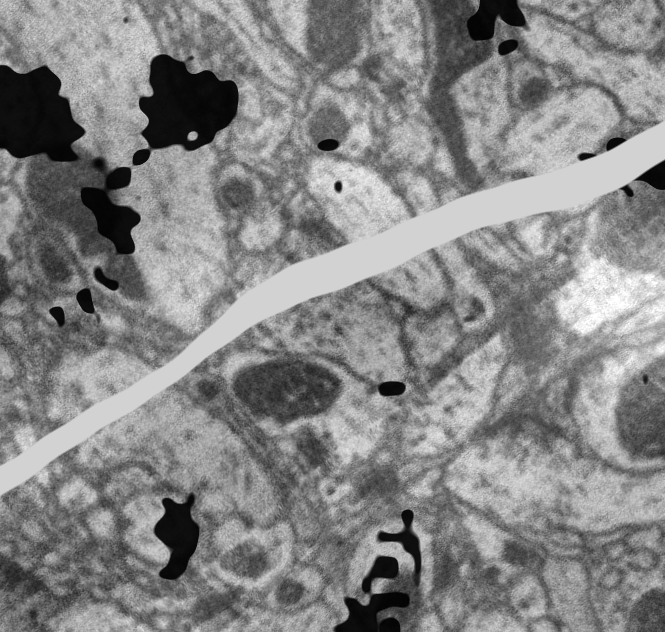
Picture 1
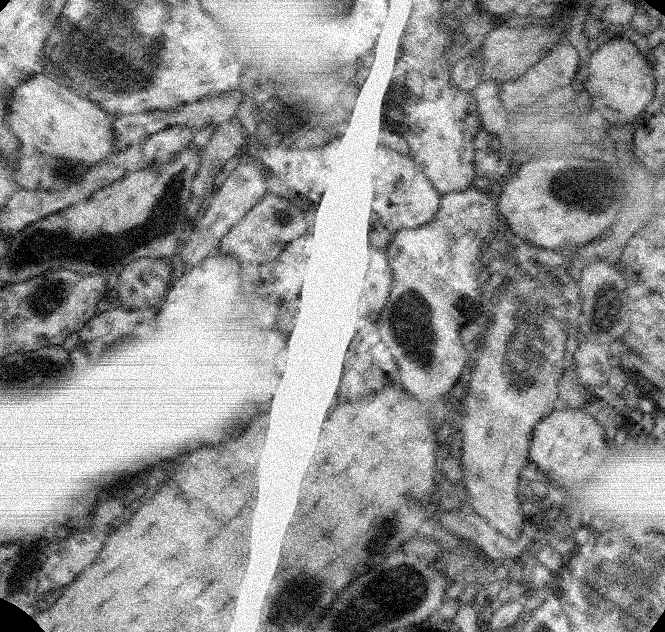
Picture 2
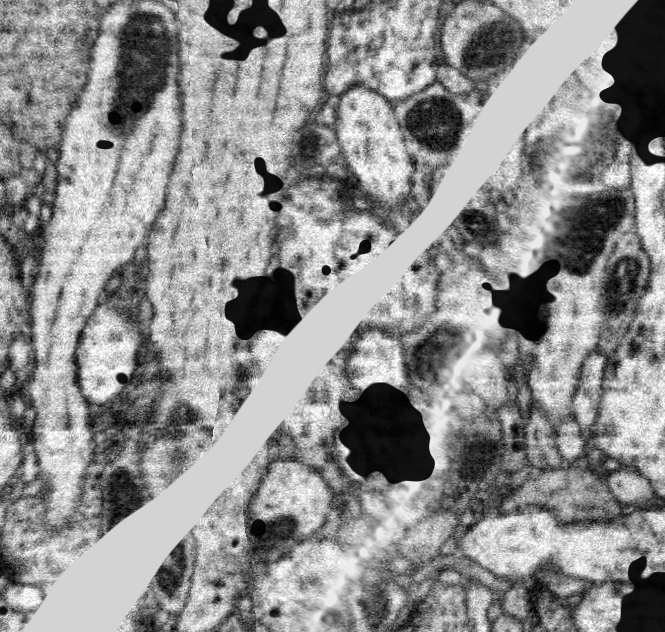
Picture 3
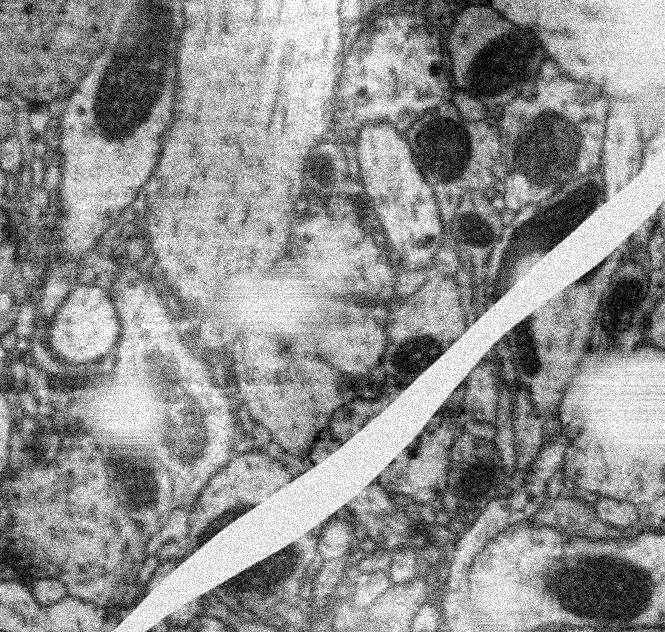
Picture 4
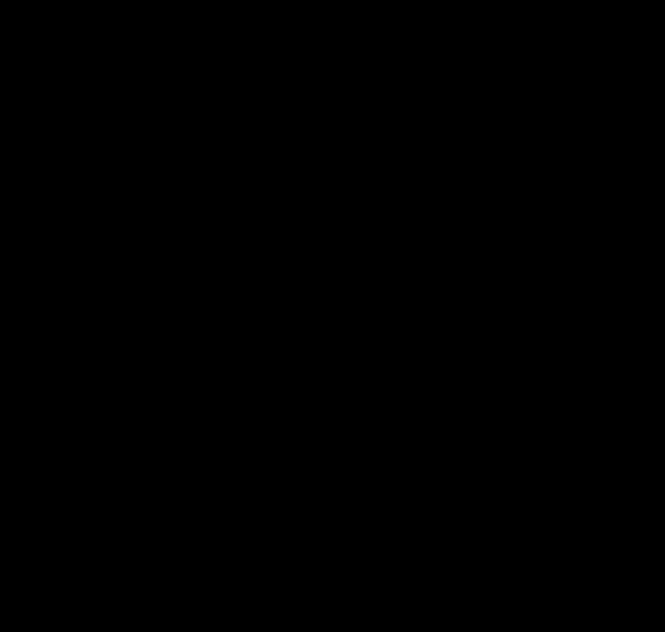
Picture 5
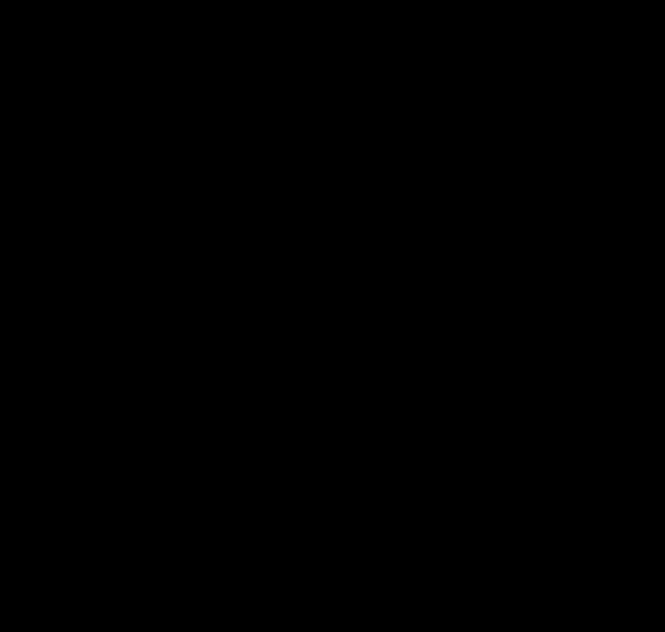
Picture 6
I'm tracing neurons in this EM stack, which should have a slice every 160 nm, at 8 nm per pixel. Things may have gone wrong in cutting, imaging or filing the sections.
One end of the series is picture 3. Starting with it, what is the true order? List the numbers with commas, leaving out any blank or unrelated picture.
3, 4, 2, 1

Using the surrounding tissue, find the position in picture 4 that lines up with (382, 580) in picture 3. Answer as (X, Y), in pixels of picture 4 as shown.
(374, 613)

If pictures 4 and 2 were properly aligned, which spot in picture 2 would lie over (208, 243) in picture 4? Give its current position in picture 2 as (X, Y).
(402, 433)

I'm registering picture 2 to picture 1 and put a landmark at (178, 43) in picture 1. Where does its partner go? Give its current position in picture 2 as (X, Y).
(106, 517)

